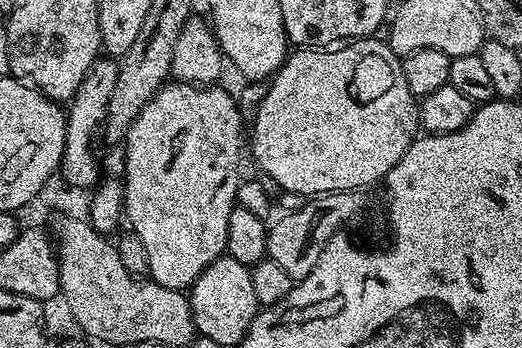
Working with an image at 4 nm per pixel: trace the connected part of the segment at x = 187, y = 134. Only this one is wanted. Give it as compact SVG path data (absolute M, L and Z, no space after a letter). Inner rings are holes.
M166 83L162 85L159 92L153 96L152 101L147 103L147 107L143 107L143 111L139 111L139 115L131 127L127 131L123 148L125 148L125 177L123 176L123 217L127 222L129 220L128 228L135 235L139 235L140 241L143 242L143 248L147 251L147 267L149 268L148 276L155 283L159 283L163 287L171 287L172 289L180 289L182 291L188 290L195 283L195 279L199 279L199 275L211 263L215 263L215 259L219 259L225 253L225 244L227 243L227 219L231 219L231 211L237 205L237 186L242 180L241 174L241 128L243 122L241 119L240 111L237 109L237 98L233 93L229 94L225 89L217 89L221 87L202 87L200 85L186 85L184 83Z

